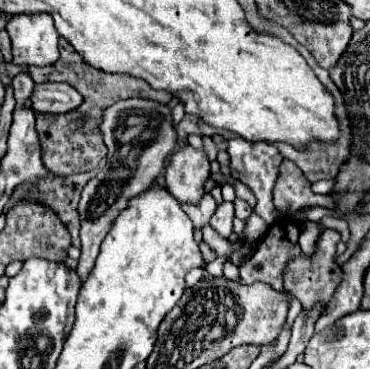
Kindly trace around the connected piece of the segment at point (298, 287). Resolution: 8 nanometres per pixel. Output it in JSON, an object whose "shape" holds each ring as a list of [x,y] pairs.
{"shape":[[[326,229],[320,239],[318,239],[318,249],[312,257],[304,259],[304,257],[296,257],[292,263],[290,263],[290,269],[286,269],[286,281],[284,281],[284,287],[286,289],[292,289],[294,297],[302,303],[302,309],[304,313],[308,313],[310,309],[314,309],[316,305],[326,305],[332,297],[332,293],[336,291],[336,287],[340,285],[342,277],[344,277],[344,271],[334,263],[334,251],[336,251],[336,245],[340,241],[340,233],[336,229]]]}

